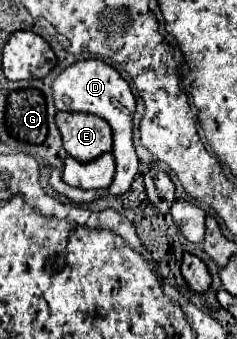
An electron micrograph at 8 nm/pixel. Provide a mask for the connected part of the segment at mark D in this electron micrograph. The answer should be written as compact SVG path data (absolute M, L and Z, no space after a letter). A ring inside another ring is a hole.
M90 58L90 60L80 60L72 66L68 66L56 80L54 80L54 102L58 110L66 110L66 112L86 112L86 114L94 114L104 118L110 128L112 128L112 136L114 136L114 160L116 160L116 176L114 182L110 184L110 188L106 190L80 190L80 188L70 188L68 184L62 182L62 170L54 168L52 176L50 176L50 186L64 198L84 204L84 202L94 202L102 196L120 196L126 194L132 186L132 180L138 172L138 156L132 144L132 116L136 112L136 98L128 86L128 82L118 74L116 68L108 66L104 60L98 58ZM64 96L70 98L70 104L64 104Z

